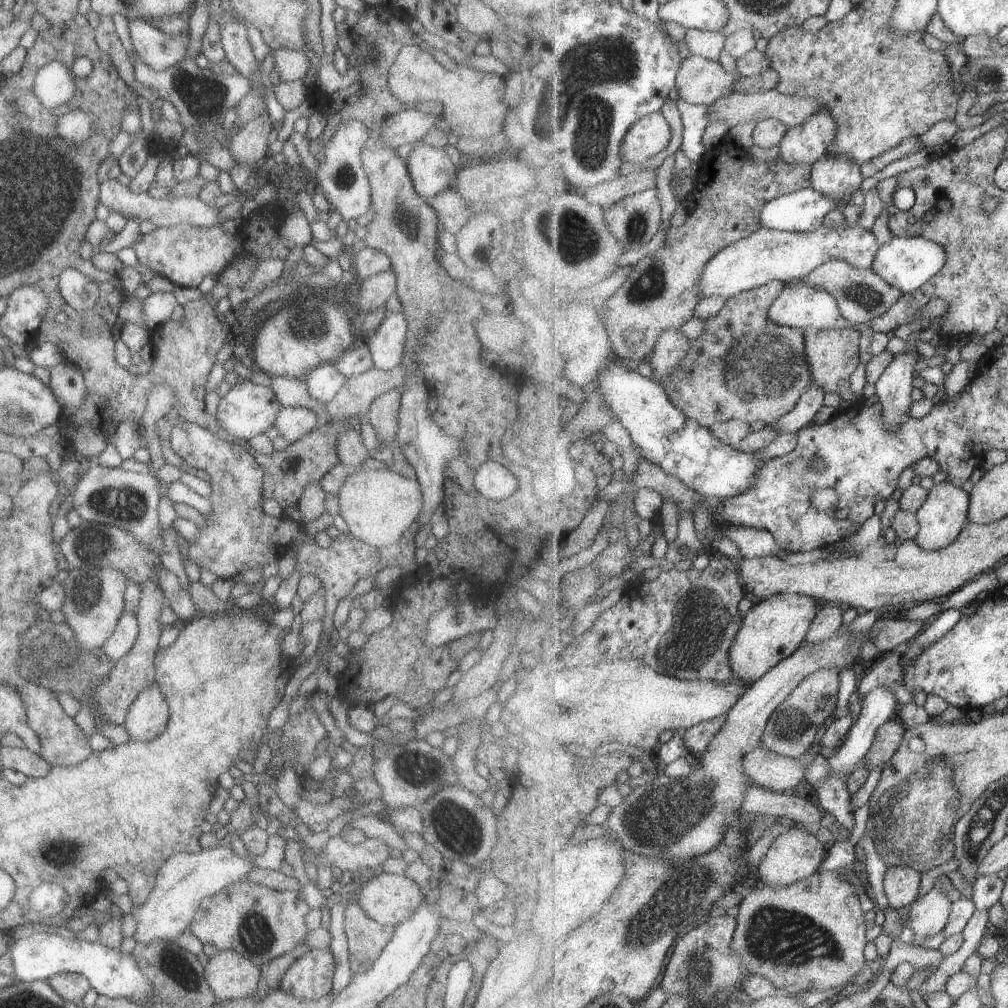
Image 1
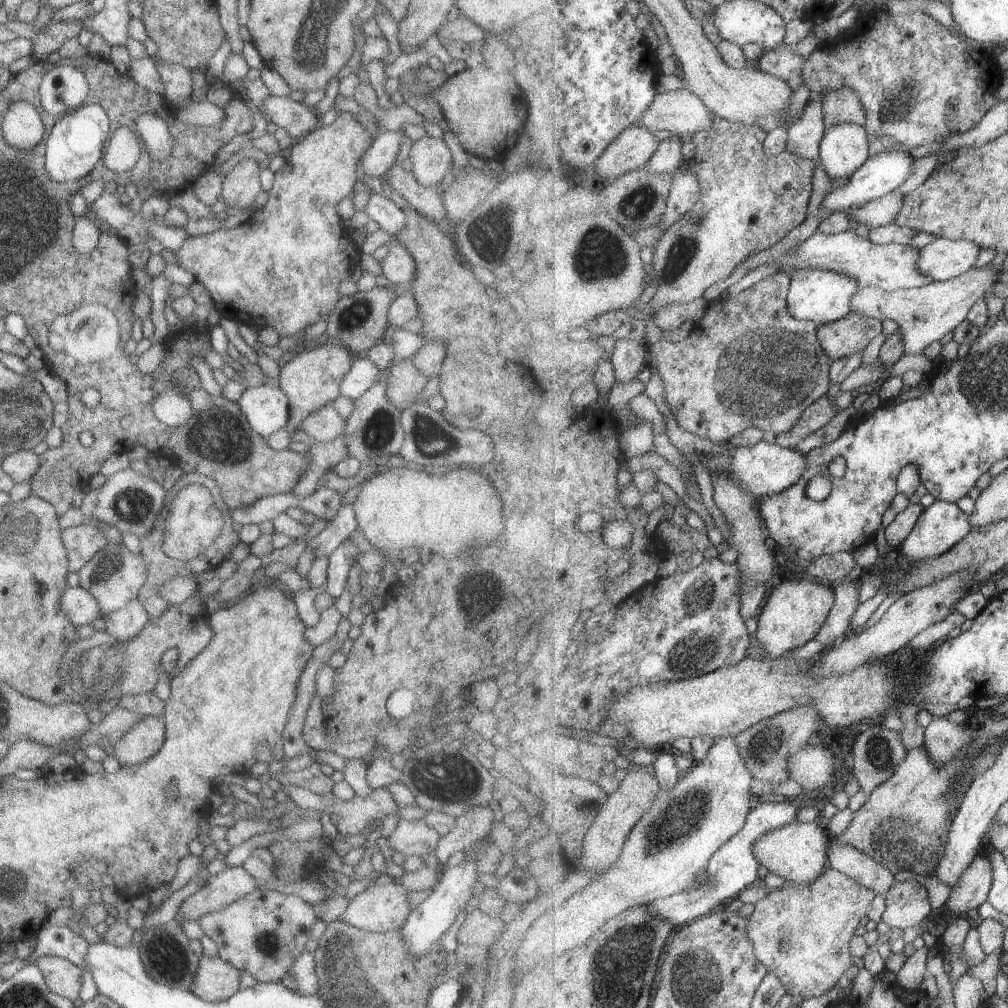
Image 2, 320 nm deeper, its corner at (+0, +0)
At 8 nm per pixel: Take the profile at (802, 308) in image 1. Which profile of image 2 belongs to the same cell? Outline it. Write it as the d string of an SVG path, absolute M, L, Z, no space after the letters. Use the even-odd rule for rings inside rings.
M819 267L797 269L791 272L792 283L788 294L790 313L798 319L816 322L819 325L829 324L845 318L853 311L852 296L860 290L860 284L851 275L839 274Z

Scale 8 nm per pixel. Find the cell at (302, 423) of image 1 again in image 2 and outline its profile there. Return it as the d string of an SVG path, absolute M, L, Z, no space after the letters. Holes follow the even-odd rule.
M326 403L319 410L309 413L298 428L315 442L324 443L341 435L346 421L335 412L332 403Z

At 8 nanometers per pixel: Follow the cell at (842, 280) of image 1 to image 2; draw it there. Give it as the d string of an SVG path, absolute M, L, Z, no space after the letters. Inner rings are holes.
M990 264L946 281L933 281L927 286L891 292L879 287L862 288L852 296L853 311L881 321L894 320L905 338L906 354L922 354L924 348L941 340L949 332L953 333L968 318L971 309L1002 280L1003 270L1003 266Z

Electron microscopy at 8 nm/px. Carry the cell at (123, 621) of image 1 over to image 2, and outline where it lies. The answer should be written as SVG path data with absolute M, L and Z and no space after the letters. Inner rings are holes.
M136 598L101 617L104 620L104 631L117 641L135 636L149 619L142 604Z

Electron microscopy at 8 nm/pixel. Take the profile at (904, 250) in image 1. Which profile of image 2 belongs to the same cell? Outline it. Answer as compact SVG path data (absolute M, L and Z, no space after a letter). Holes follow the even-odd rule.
M936 237L936 241L921 252L920 269L935 281L946 281L973 269L981 247L967 239L952 241Z

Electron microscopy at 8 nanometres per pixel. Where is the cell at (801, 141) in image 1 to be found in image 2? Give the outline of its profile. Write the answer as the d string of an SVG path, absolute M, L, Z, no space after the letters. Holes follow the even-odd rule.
M851 87L827 93L824 97L824 121L827 129L844 122L865 127L868 116L859 93Z

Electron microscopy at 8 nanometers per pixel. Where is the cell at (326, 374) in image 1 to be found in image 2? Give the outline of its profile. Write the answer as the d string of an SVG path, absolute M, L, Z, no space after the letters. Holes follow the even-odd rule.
M353 357L349 370L341 377L339 385L340 395L355 400L361 396L371 385L374 385L380 377L380 369L367 358Z

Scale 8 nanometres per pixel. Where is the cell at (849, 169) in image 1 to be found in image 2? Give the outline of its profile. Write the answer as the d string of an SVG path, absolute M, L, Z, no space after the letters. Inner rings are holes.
M844 122L826 129L820 144L820 157L833 180L851 177L870 156L870 138L866 127Z

